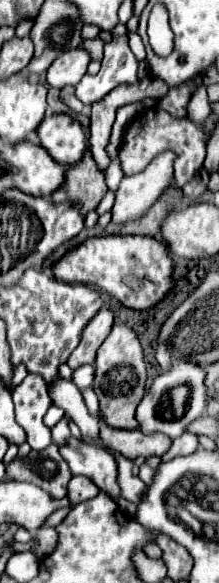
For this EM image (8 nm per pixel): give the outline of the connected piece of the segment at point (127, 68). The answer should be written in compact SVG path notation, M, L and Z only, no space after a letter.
M127 35L115 37L105 45L105 57L97 75L85 75L77 83L77 97L85 103L101 101L111 89L119 85L135 85L137 77L137 59L129 49Z

